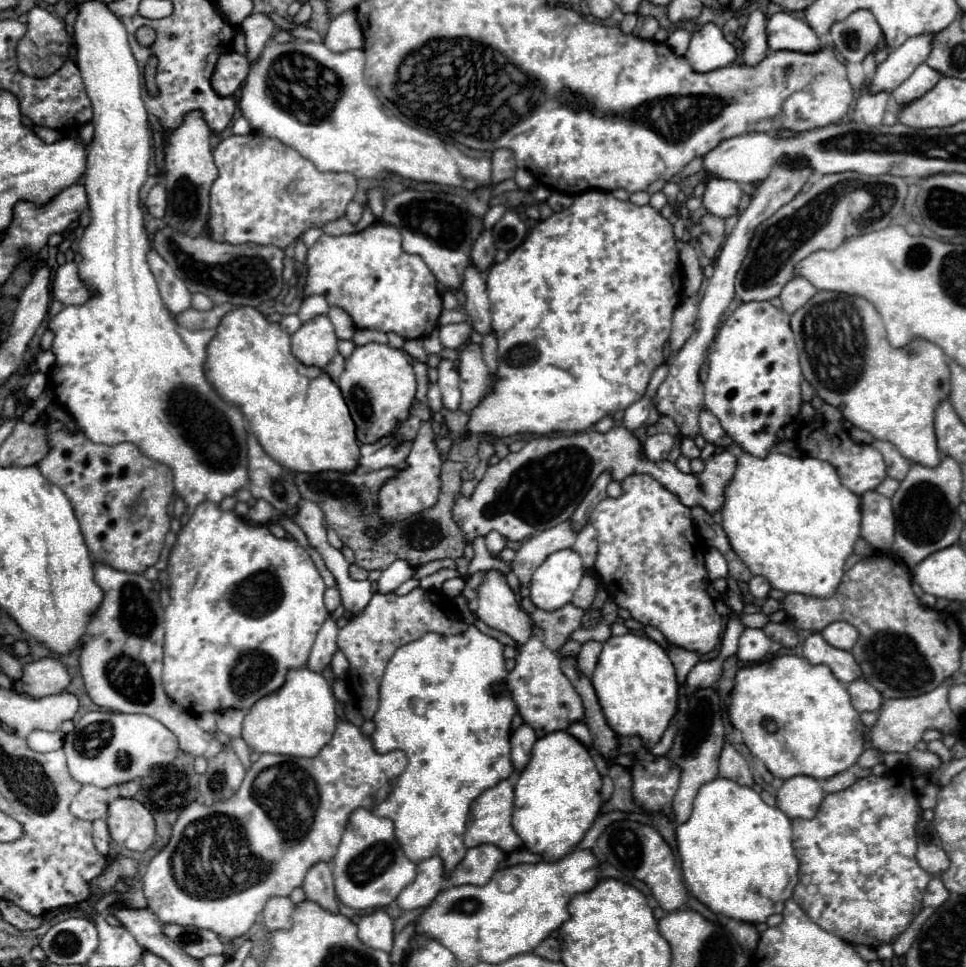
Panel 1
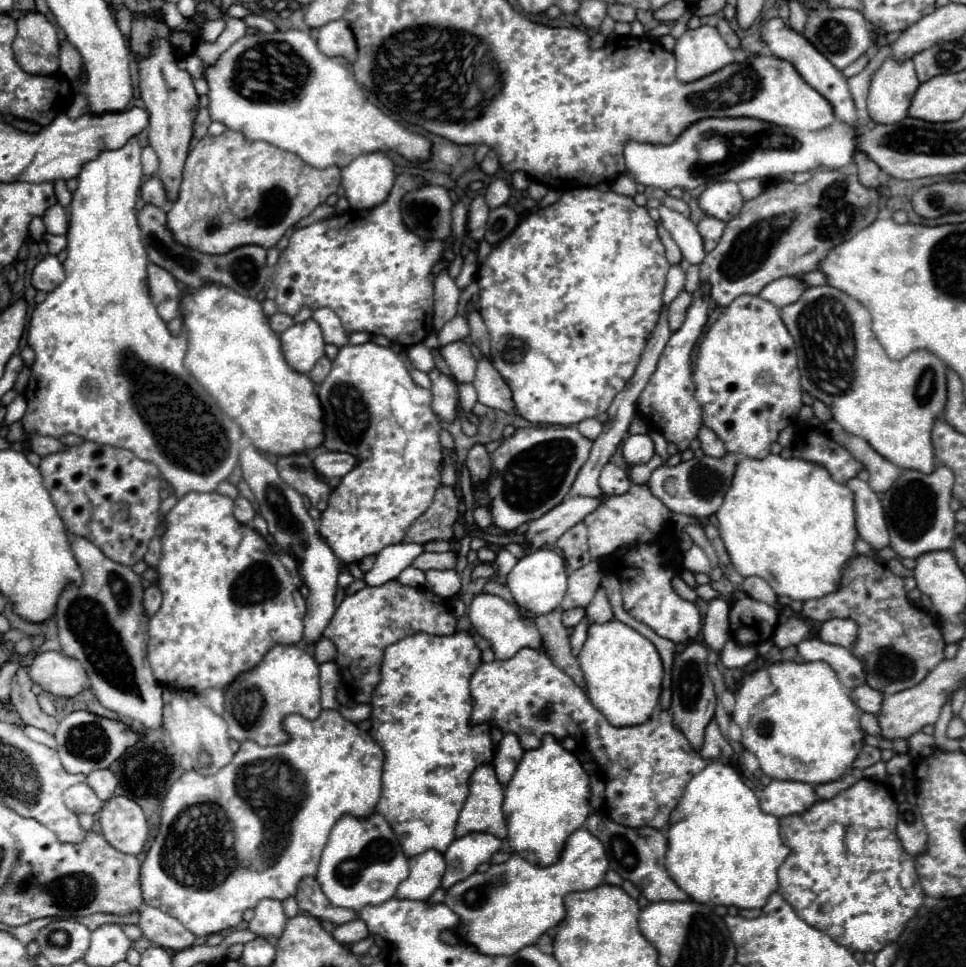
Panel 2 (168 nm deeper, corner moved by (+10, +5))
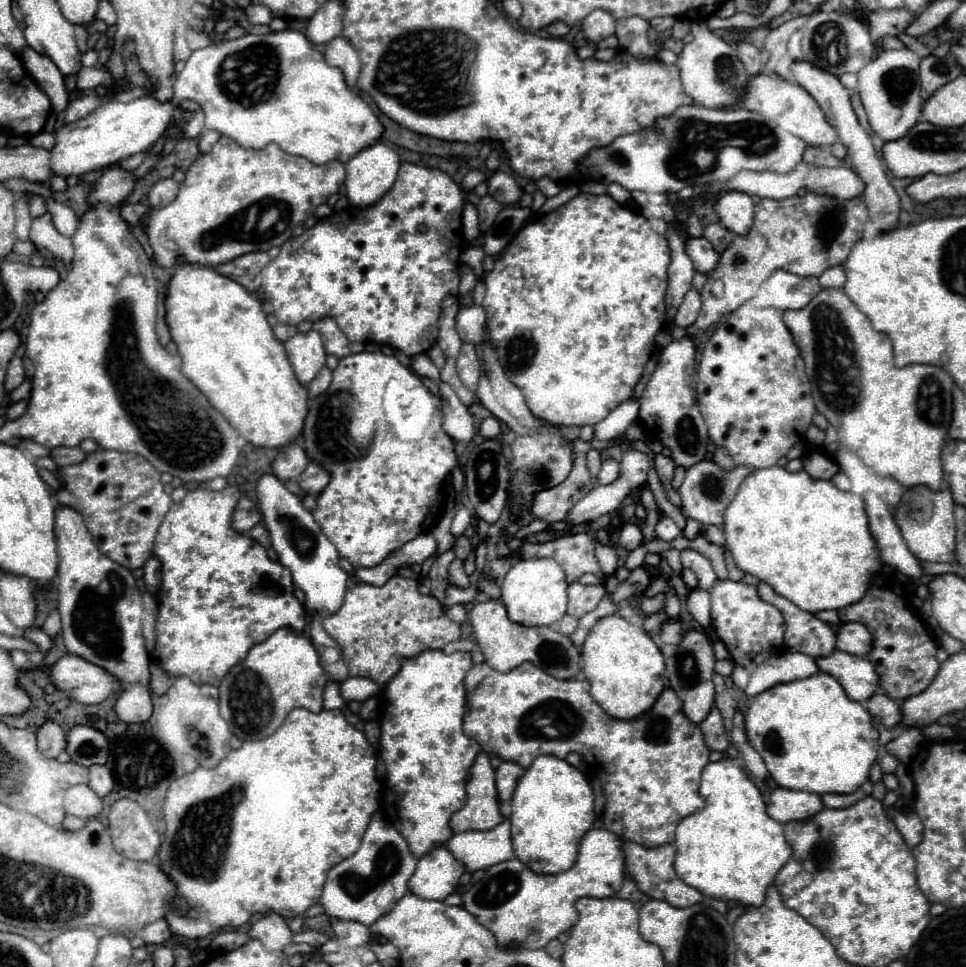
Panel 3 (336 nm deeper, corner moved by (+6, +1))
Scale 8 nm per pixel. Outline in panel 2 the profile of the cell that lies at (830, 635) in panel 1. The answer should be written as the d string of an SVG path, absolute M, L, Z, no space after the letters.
M840 618L828 620L828 622L822 624L818 638L822 642L828 642L828 644L852 648L852 644L858 638L858 624L854 620L840 620Z

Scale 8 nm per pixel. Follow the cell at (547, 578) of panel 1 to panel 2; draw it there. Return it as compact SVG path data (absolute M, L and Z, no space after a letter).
M536 550L518 560L518 564L506 576L506 586L520 608L532 614L548 614L560 608L560 602L566 594L566 580L568 580L568 572L564 558L552 550Z

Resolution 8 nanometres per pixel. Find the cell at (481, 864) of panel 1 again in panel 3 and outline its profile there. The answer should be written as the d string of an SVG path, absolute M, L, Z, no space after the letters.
M506 818L502 824L486 832L470 830L454 834L446 844L446 848L452 850L452 854L456 854L456 860L464 862L466 870L470 872L506 862L514 858L510 842L510 822Z

